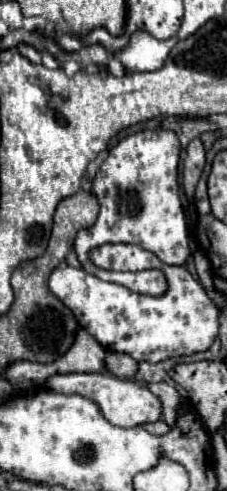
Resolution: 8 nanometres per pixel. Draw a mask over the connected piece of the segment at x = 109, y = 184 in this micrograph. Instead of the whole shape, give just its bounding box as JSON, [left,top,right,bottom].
[74,128,190,294]

